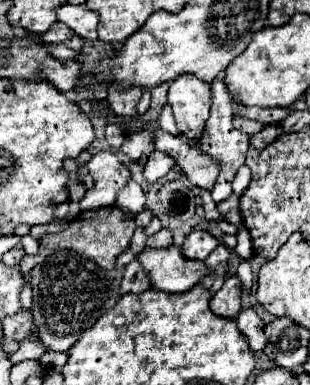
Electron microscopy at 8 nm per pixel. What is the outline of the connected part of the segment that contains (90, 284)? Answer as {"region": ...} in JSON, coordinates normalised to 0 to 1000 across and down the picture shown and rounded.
{"region":[[[377,535],[261,551],[229,582],[126,623],[126,655],[81,665],[61,686],[74,722],[106,748],[106,826],[132,888],[158,909],[223,909],[306,831],[371,795],[384,779],[384,732],[397,701],[371,696],[371,670],[423,634],[435,597],[429,556],[403,556]]]}

